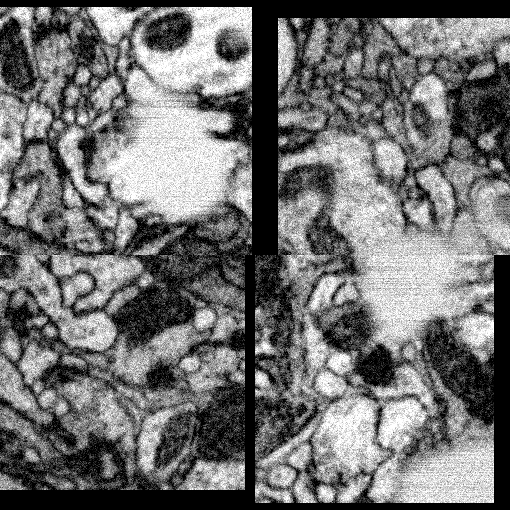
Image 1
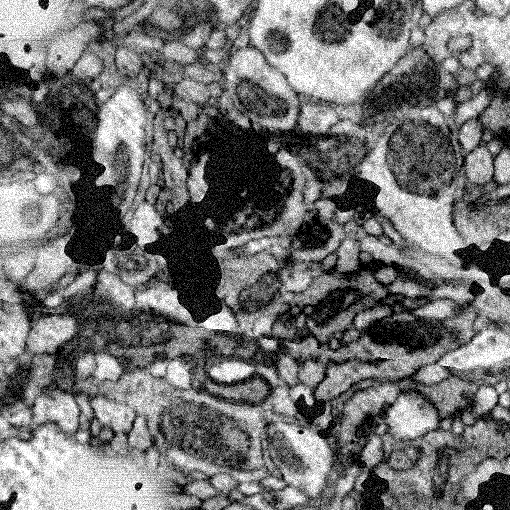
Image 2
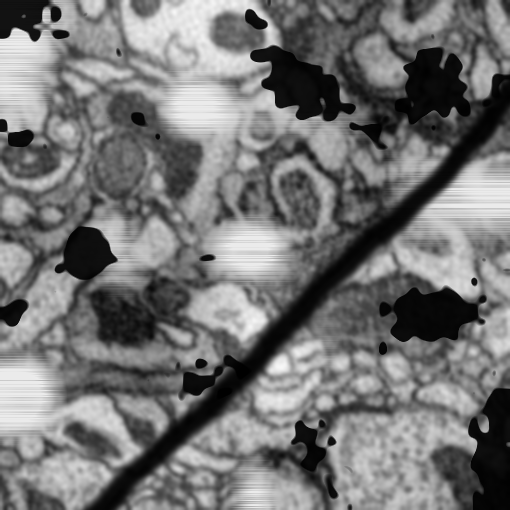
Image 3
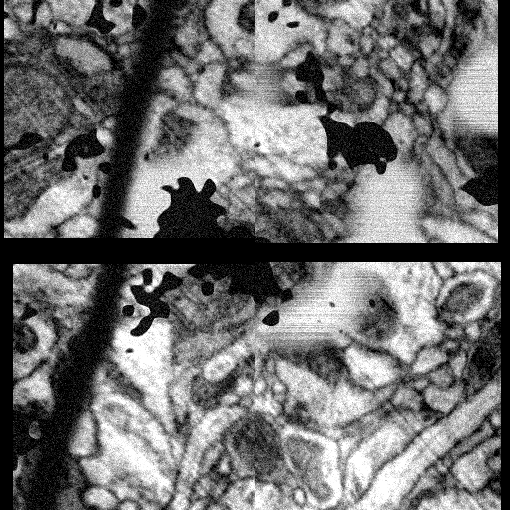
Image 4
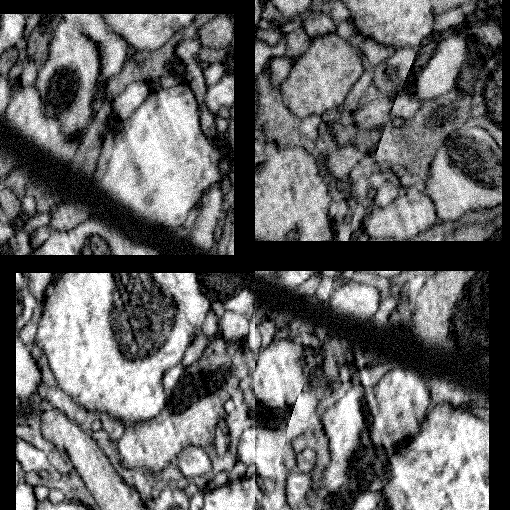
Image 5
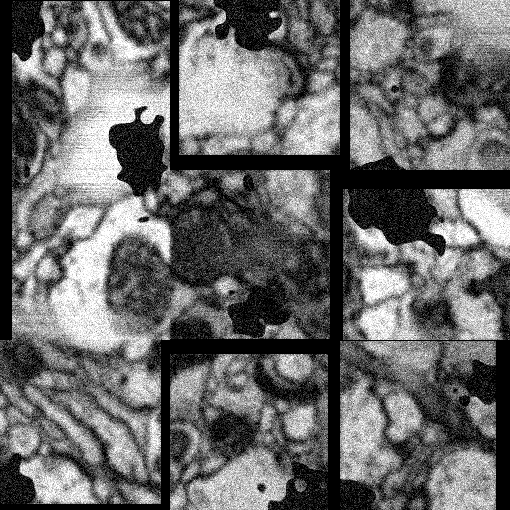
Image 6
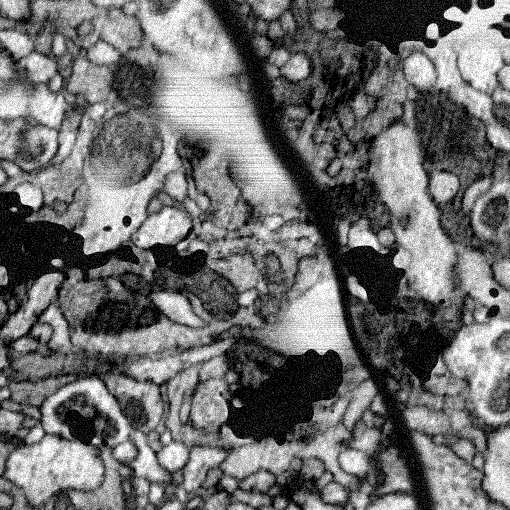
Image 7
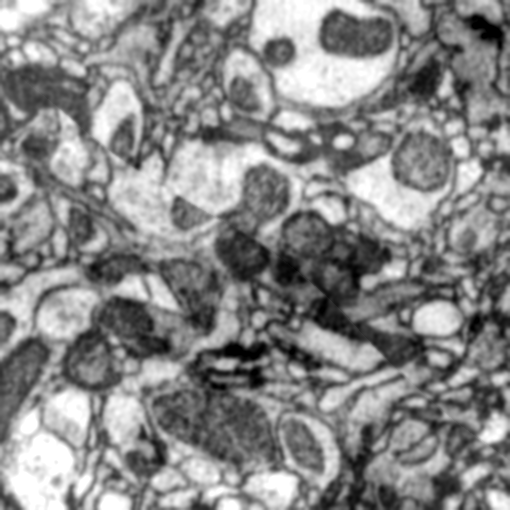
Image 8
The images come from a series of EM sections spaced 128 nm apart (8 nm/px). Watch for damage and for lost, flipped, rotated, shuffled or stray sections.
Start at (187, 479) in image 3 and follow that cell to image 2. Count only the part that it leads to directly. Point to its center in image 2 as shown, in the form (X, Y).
(225, 483)

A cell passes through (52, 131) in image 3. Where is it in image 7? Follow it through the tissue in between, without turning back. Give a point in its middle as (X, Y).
(68, 133)

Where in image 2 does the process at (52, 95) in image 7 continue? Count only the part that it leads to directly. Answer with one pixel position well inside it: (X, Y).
(470, 134)

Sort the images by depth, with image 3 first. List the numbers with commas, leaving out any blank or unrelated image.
3, 7, 2, 8, 1, 4, 6, 5

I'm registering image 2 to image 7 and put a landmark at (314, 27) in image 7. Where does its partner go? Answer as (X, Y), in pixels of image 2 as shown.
(197, 22)

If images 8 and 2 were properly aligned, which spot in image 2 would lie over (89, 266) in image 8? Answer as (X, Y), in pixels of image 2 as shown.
(125, 283)

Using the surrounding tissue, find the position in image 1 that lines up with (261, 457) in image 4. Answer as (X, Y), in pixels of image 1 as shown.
(212, 432)

